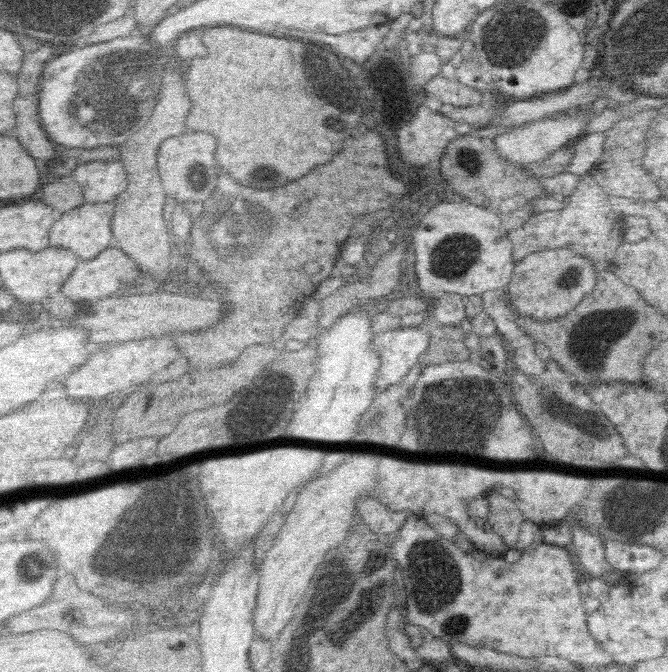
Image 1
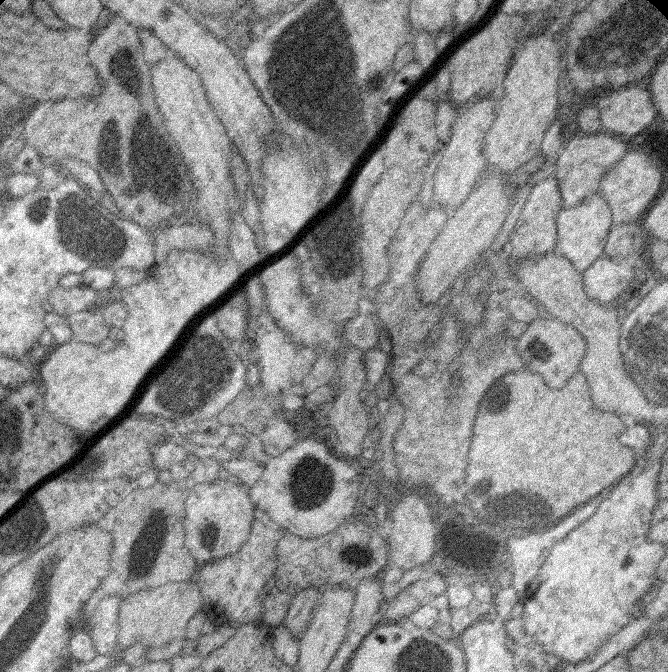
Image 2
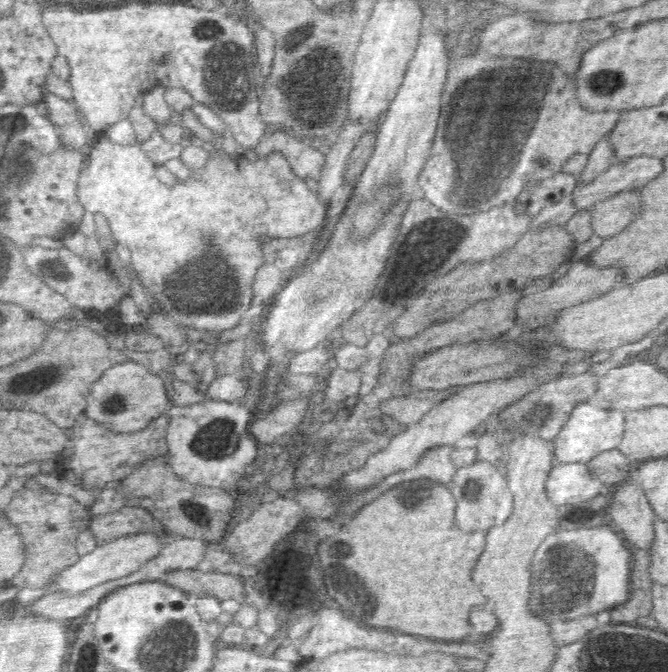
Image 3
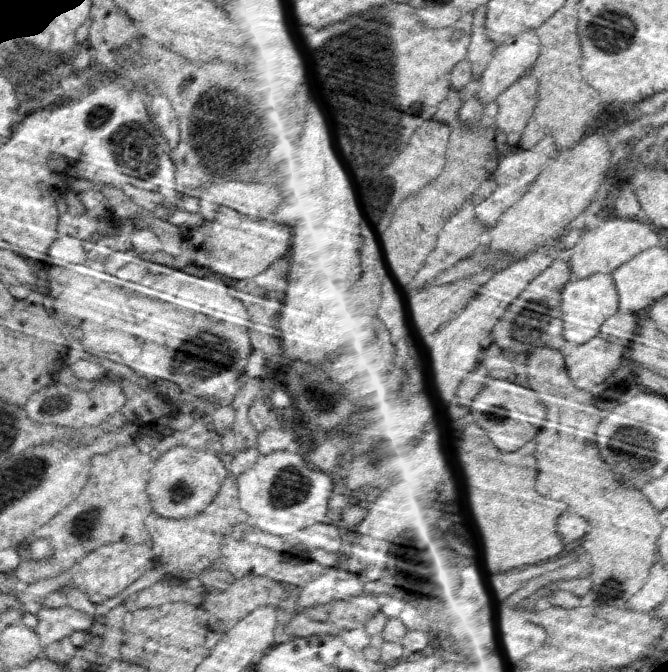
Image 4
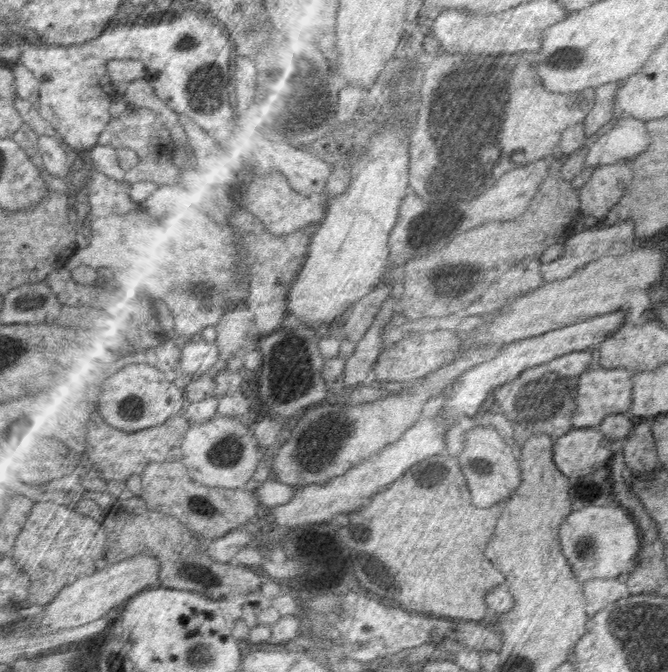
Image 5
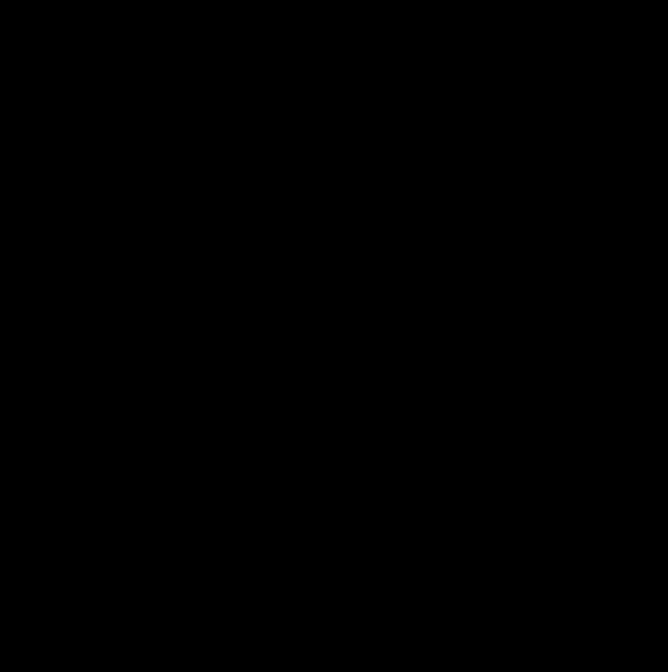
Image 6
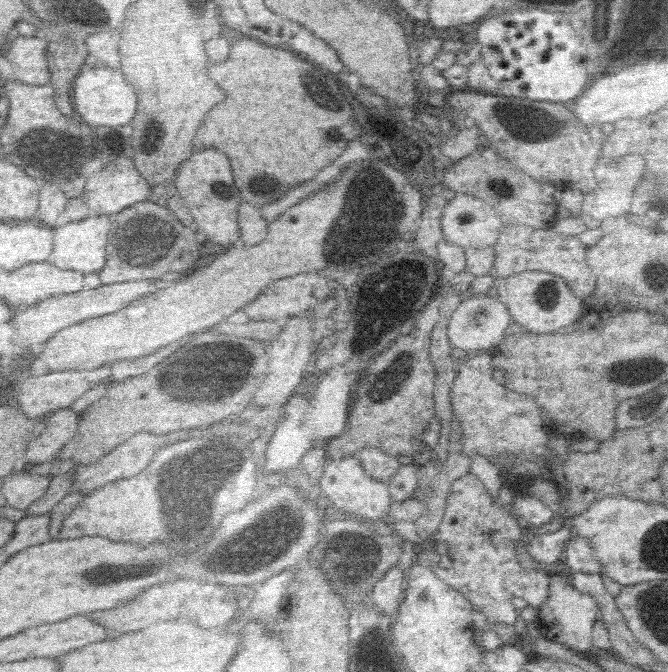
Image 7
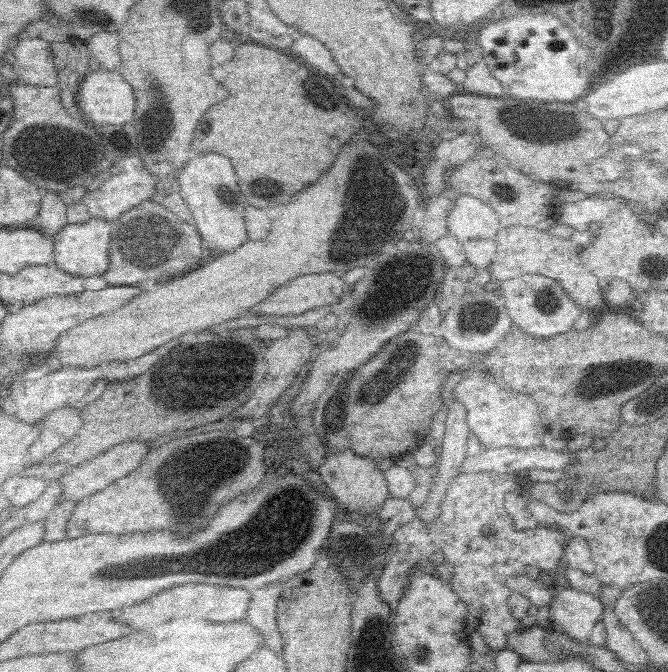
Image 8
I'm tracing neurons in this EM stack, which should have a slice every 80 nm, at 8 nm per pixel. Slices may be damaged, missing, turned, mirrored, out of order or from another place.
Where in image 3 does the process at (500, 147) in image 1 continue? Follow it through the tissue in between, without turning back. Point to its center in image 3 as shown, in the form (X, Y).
(109, 561)

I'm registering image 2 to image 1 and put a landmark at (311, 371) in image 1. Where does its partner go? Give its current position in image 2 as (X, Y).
(329, 299)

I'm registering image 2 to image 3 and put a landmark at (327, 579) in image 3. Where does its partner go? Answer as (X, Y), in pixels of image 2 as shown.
(490, 515)

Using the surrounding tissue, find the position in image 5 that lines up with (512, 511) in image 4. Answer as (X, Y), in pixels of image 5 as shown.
(461, 565)

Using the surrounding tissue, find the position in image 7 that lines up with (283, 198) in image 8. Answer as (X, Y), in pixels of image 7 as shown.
(283, 198)

